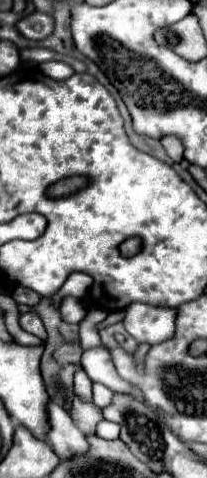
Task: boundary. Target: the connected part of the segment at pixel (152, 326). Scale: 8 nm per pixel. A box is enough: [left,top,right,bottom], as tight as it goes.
[123,304,176,344]

